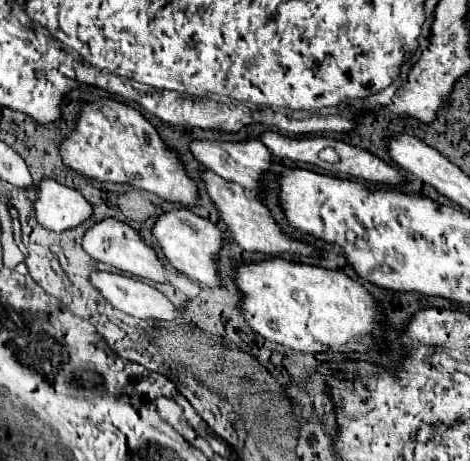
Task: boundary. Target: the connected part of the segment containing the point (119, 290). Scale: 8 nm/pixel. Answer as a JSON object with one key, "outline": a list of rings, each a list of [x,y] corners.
{"outline":[[[93,271],[89,281],[113,307],[125,311],[127,315],[157,321],[171,321],[175,317],[175,307],[171,301],[167,301],[155,287],[139,281],[137,277]]]}

